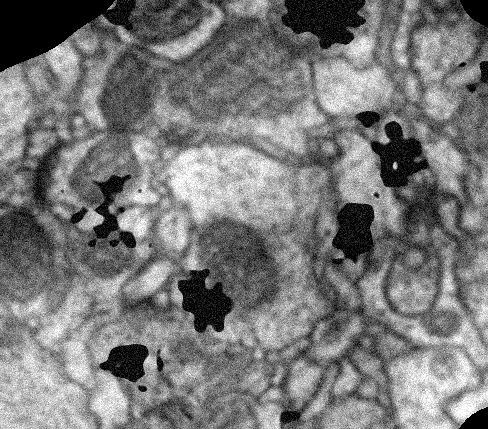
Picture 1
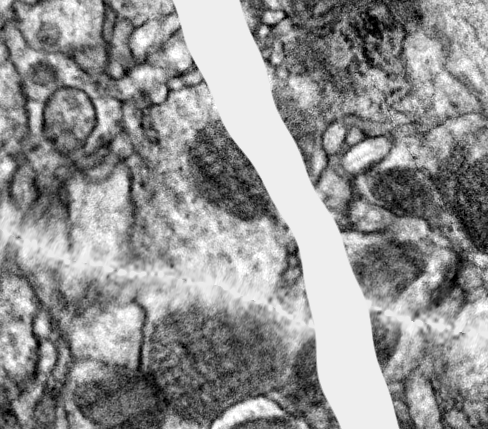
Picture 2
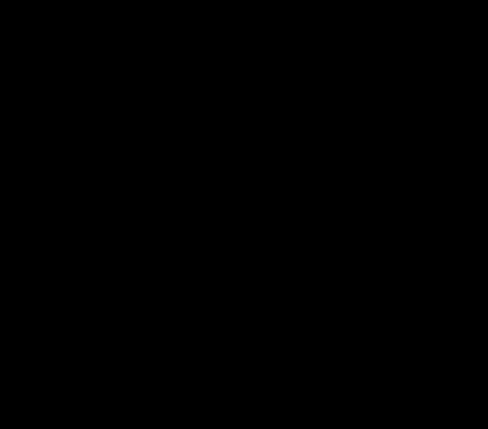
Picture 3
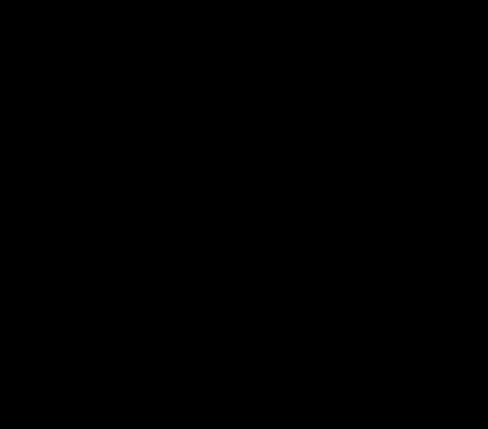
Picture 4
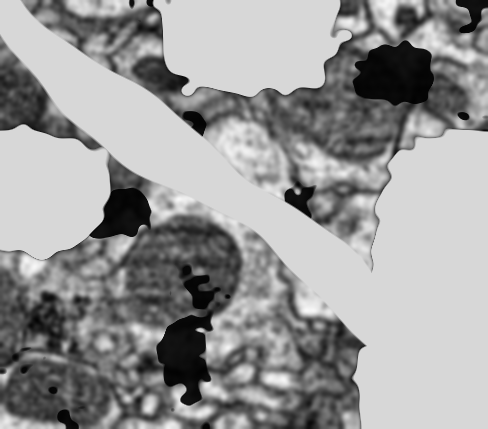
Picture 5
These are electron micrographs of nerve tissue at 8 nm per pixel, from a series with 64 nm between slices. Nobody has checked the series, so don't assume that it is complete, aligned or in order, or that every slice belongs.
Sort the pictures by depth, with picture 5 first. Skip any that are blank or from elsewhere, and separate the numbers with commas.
5, 2, 1

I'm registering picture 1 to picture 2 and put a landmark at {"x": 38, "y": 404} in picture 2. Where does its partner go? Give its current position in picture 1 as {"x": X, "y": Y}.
{"x": 400, "y": 3}

